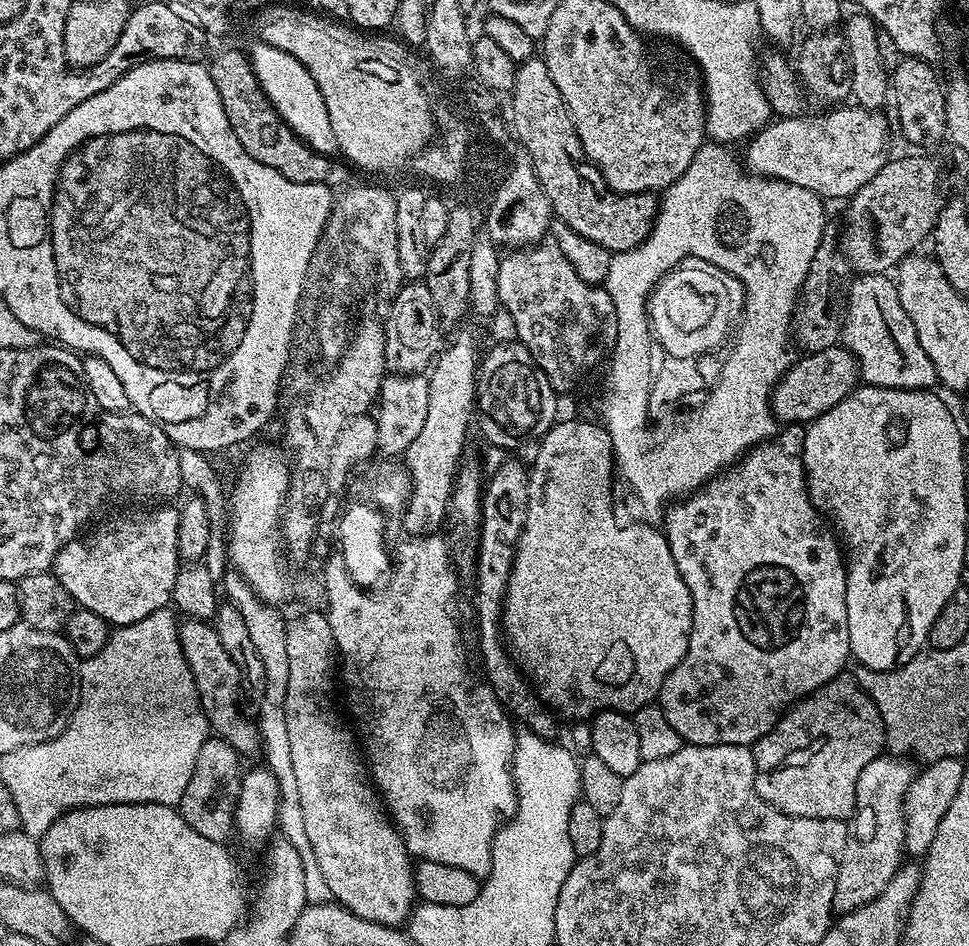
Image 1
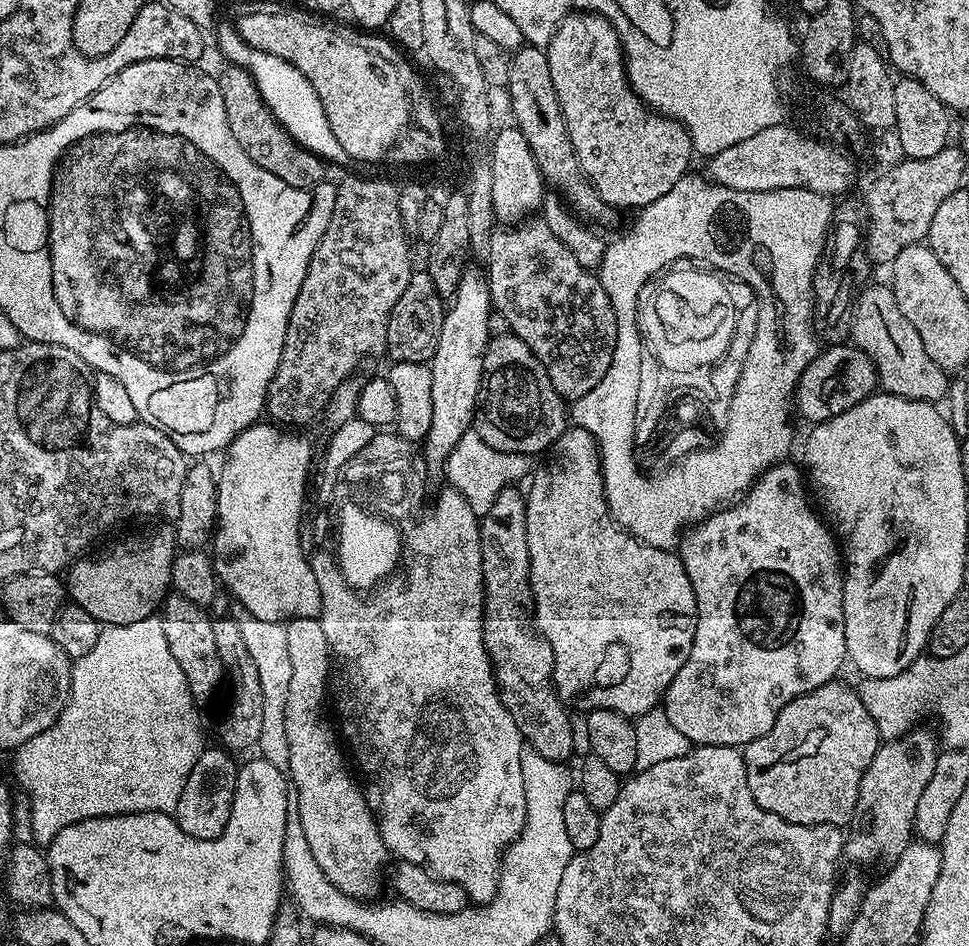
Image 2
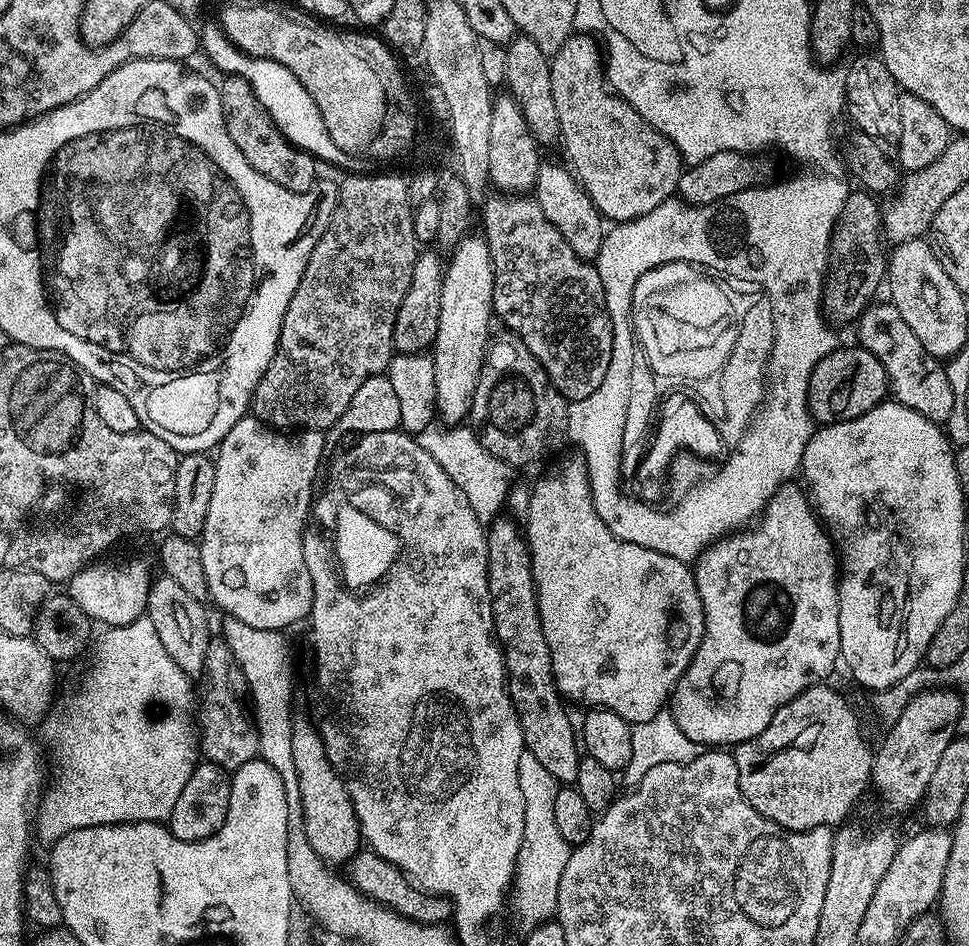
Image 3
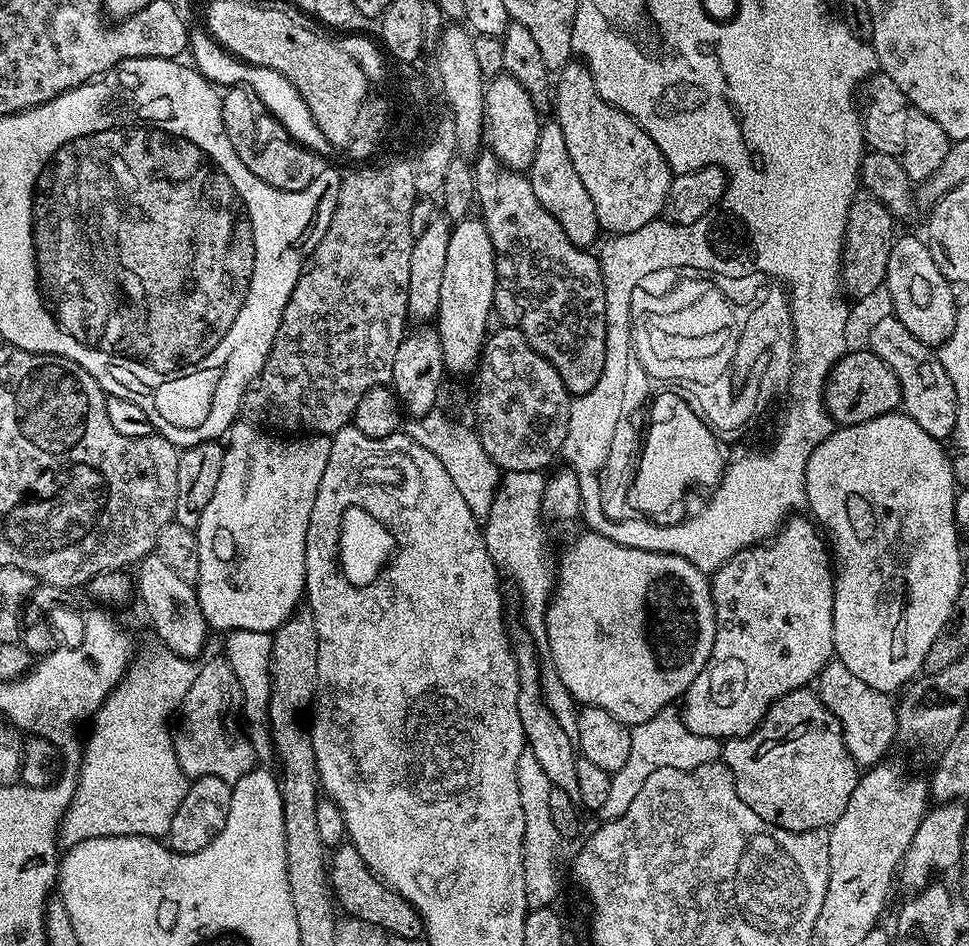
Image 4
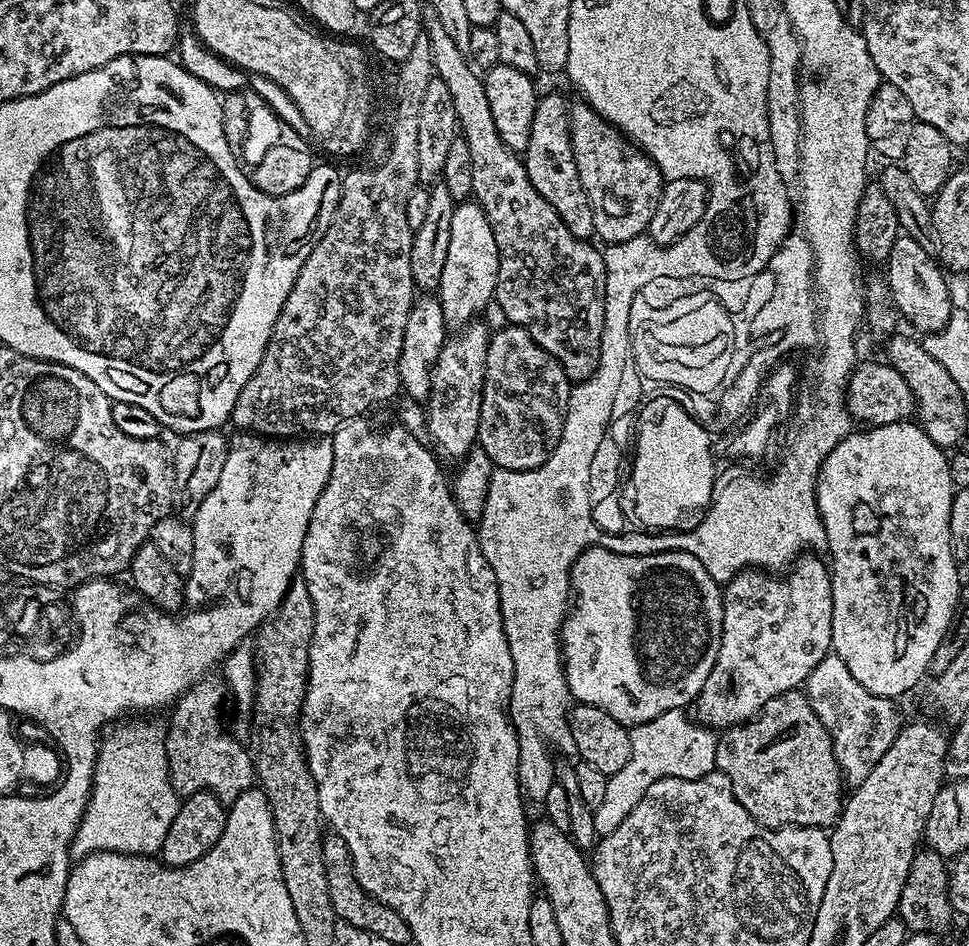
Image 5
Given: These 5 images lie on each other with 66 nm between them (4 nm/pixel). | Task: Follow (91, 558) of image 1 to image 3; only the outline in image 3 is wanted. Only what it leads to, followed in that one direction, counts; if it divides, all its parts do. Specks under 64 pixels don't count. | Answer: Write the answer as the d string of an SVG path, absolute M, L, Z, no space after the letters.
M132 560L129 564L104 563L89 564L67 581L66 592L89 621L97 620L108 628L121 628L147 613L154 571L144 560Z

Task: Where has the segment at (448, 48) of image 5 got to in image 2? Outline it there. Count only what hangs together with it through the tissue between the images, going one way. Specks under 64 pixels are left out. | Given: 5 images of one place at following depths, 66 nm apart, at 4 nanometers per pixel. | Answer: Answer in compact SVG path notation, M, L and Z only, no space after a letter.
M529 218L519 224L497 227L491 238L488 239L486 263L488 263L488 268L486 267L488 293L492 295L493 309L498 316L500 312L501 318L512 327L509 328L511 335L526 342L526 346L530 346L534 358L538 358L538 362L542 362L556 393L565 402L574 402L578 398L590 394L590 390L594 390L594 386L598 386L598 382L602 382L606 370L610 370L610 362L614 358L614 346L618 342L618 322L614 318L614 306L610 306L610 298L602 286L599 275L595 271L578 266L574 254L570 254L570 250L566 250L566 246L562 246L562 242L558 242L558 238L554 238L554 234L550 234L550 226L546 226L543 219L540 218Z

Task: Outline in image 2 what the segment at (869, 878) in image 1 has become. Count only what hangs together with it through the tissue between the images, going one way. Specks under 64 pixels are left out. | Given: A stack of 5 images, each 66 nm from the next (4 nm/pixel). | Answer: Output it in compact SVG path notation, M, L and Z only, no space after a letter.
M924 726L881 743L859 783L855 814L845 835L846 860L858 864L875 859L890 862L905 852L912 842L918 801L936 773L939 753L937 735Z

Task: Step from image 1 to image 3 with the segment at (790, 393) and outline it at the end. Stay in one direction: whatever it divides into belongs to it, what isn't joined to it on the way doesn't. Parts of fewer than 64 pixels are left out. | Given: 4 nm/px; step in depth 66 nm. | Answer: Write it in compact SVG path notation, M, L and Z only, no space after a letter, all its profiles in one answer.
M836 346L830 354L826 354L826 358L818 361L810 374L808 408L817 425L827 426L858 418L866 414L866 410L874 410L874 406L884 403L889 392L886 370L882 362L878 362L878 358L870 354L870 350L859 346Z

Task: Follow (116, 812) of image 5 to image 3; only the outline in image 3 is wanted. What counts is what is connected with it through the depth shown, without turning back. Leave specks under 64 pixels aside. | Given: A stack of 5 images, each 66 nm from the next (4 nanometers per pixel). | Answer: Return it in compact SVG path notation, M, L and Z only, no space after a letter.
M141 618L121 628L108 628L105 633L104 641L96 652L96 661L84 680L84 689L76 696L76 716L72 712L66 713L60 729L52 736L52 760L56 763L56 777L53 780L51 777L50 787L43 793L38 817L34 822L35 839L39 843L41 840L45 846L56 844L62 838L66 838L66 834L74 830L86 830L88 826L167 822L174 805L178 803L178 798L182 798L182 789L185 788L186 782L190 782L190 774L198 763L198 728L194 723L194 696L192 700L193 681L178 666L178 662L174 662L174 658L166 654L166 649L162 647L162 641L158 638L158 630L154 630L154 622Z

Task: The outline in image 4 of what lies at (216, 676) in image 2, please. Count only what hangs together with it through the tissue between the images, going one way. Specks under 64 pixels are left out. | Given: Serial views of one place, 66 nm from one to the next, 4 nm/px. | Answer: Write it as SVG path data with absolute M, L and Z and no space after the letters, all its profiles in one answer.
M149 554L140 561L134 572L134 592L148 611L148 620L156 636L167 651L183 660L195 661L204 648L210 629L200 614L200 603L196 597L193 581L182 578L165 560Z

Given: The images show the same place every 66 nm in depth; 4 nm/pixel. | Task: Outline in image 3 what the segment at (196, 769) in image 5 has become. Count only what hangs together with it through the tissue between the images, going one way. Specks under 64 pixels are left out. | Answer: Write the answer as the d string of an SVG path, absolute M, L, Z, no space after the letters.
M214 638L208 647L206 656L206 677L208 685L204 688L204 697L198 700L198 748L202 753L203 759L209 764L217 764L219 768L233 770L240 768L243 764L254 761L260 755L258 746L258 730L256 721L250 711L250 691L246 674L242 672L242 666L238 658L234 656L234 650L230 648L227 641L223 638Z

